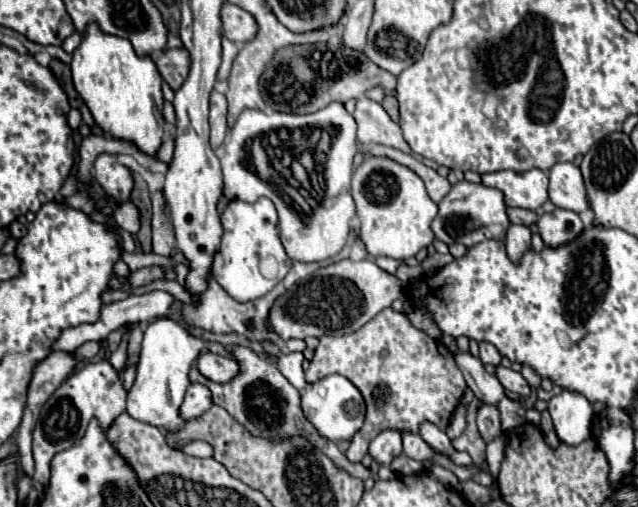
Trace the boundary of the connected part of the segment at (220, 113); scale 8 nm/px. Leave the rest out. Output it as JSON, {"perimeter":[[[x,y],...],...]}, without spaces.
{"perimeter":[[[213,91],[211,93],[211,107],[209,107],[209,125],[211,125],[211,145],[217,149],[227,133],[227,99],[225,95]]]}

